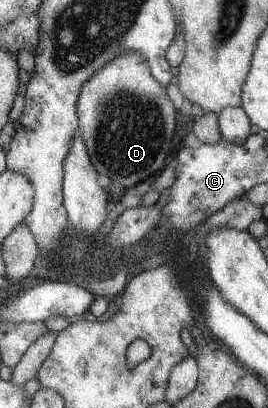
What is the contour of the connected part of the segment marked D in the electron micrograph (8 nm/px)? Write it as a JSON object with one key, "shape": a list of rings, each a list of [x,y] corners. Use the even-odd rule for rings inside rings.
{"shape":[[[135,51],[117,55],[81,85],[75,106],[78,132],[97,174],[106,176],[125,189],[132,189],[167,166],[171,136],[175,129],[176,109],[167,97],[165,86],[153,81],[153,77],[149,75],[147,61]]]}

